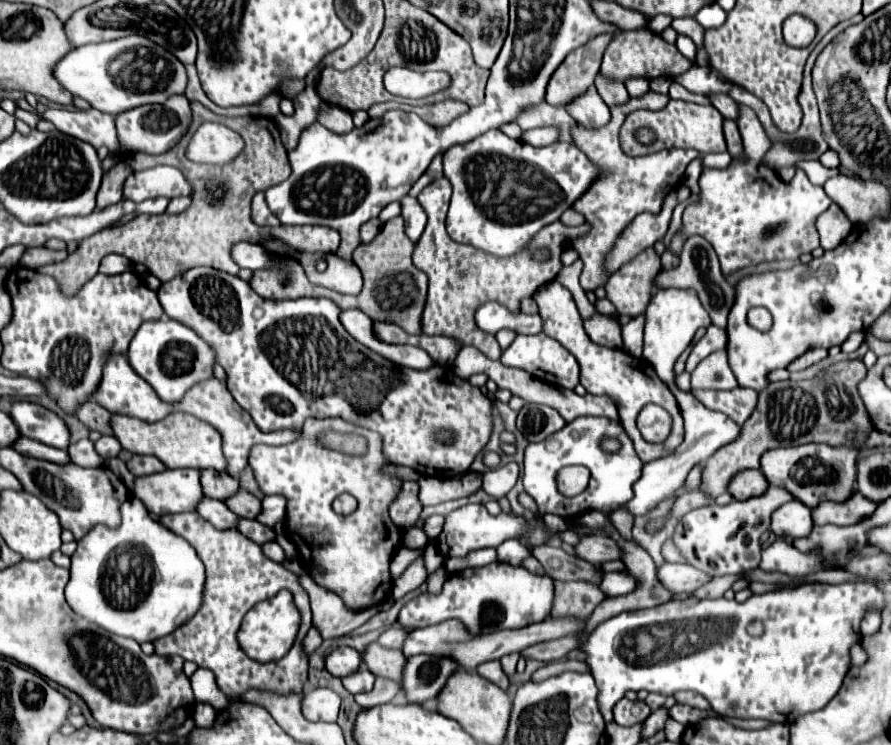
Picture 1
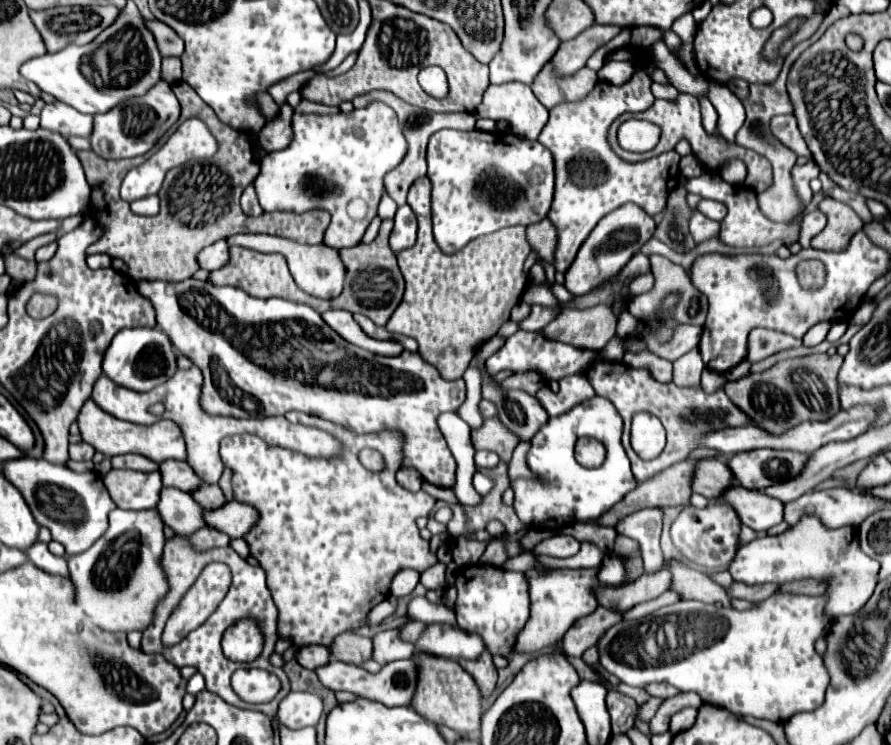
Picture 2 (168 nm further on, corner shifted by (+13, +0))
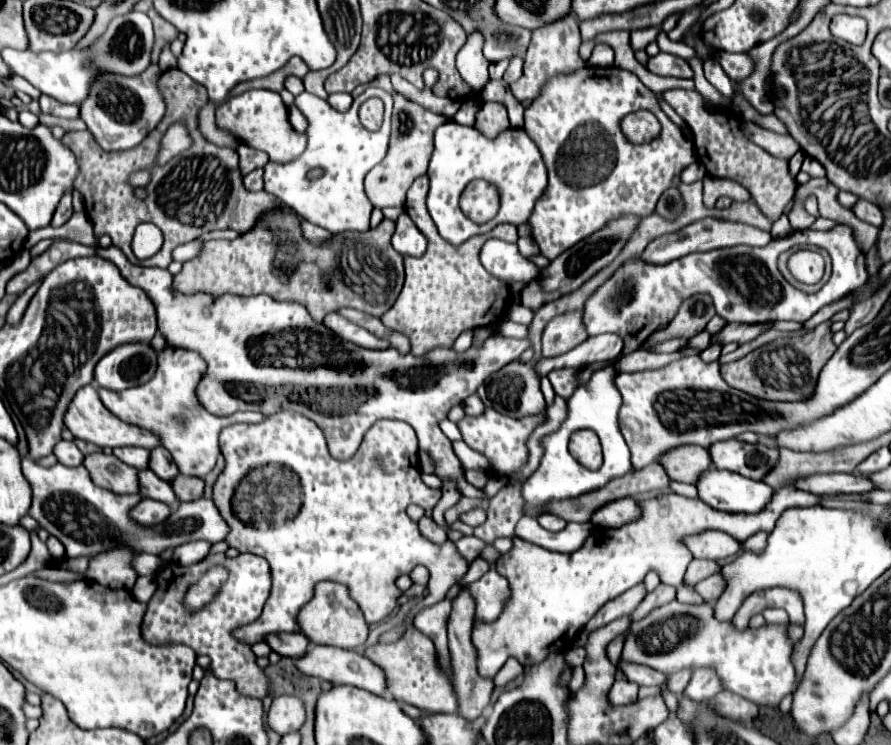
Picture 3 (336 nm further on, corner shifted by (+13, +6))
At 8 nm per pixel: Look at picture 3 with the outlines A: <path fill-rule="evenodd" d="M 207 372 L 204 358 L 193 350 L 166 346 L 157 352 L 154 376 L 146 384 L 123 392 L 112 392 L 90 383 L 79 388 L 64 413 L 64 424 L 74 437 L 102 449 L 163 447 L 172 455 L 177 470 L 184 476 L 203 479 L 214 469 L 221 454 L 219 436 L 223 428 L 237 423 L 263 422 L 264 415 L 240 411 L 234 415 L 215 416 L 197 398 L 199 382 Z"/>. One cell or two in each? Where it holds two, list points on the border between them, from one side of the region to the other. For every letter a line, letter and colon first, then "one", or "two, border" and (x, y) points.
A: two, border (98, 388), (99, 400), (106, 408), (123, 421), (150, 431), (159, 439), (160, 446)

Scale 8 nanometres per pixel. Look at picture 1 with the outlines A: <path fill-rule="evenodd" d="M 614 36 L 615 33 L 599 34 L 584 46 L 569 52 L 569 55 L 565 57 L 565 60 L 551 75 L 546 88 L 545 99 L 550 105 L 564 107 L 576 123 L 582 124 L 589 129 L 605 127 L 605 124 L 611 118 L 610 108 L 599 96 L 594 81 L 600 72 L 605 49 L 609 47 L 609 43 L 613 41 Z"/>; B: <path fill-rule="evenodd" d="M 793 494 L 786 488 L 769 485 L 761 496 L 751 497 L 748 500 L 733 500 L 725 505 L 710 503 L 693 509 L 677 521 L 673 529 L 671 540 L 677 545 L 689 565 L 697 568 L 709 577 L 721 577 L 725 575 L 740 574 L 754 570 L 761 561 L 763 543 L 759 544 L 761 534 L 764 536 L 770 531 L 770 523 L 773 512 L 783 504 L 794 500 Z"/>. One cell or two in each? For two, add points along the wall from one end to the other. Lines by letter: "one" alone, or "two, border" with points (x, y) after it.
A: two, border (593, 85), (578, 95), (564, 107)
B: one

